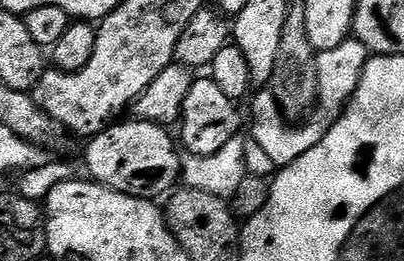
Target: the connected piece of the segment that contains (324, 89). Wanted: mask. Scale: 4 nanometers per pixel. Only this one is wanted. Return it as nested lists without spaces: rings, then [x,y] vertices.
[[[348,38],[336,47],[316,55],[319,92],[317,108],[320,110],[315,114],[317,119],[309,121],[301,128],[287,124],[289,122],[270,89],[260,89],[251,104],[251,140],[263,148],[277,168],[291,165],[301,154],[307,153],[313,146],[320,144],[321,138],[325,136],[329,127],[328,123],[324,123],[321,119],[333,113],[336,115],[346,107],[347,101],[359,87],[359,75],[363,72],[370,56],[371,53],[367,47],[354,38]]]

